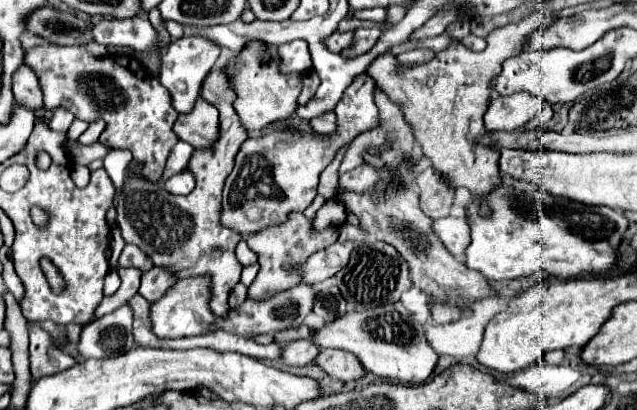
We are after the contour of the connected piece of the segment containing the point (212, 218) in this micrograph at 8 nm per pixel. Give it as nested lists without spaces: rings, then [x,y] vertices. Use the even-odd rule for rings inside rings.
[[[214,69],[204,79],[200,95],[220,111],[220,131],[210,147],[196,149],[192,155],[190,171],[196,175],[194,191],[184,197],[170,197],[164,189],[158,189],[152,197],[152,181],[142,181],[142,177],[134,171],[124,181],[120,195],[116,197],[116,221],[124,241],[138,245],[156,267],[162,265],[178,279],[208,275],[212,279],[210,309],[216,317],[228,317],[228,295],[240,281],[242,271],[242,265],[234,253],[236,245],[242,241],[242,235],[220,223],[222,187],[232,171],[234,157],[240,145],[246,141],[248,133],[236,117],[236,111],[232,107],[236,93],[232,93],[222,69]]]

